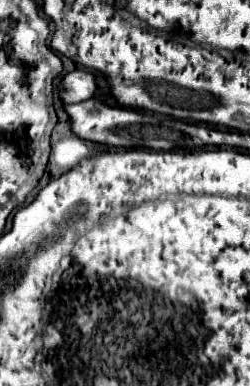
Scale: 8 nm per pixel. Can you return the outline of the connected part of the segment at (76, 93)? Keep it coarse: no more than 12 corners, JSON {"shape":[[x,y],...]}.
{"shape":[[69,72],[61,82],[65,104],[89,100],[97,90],[95,74]]}

